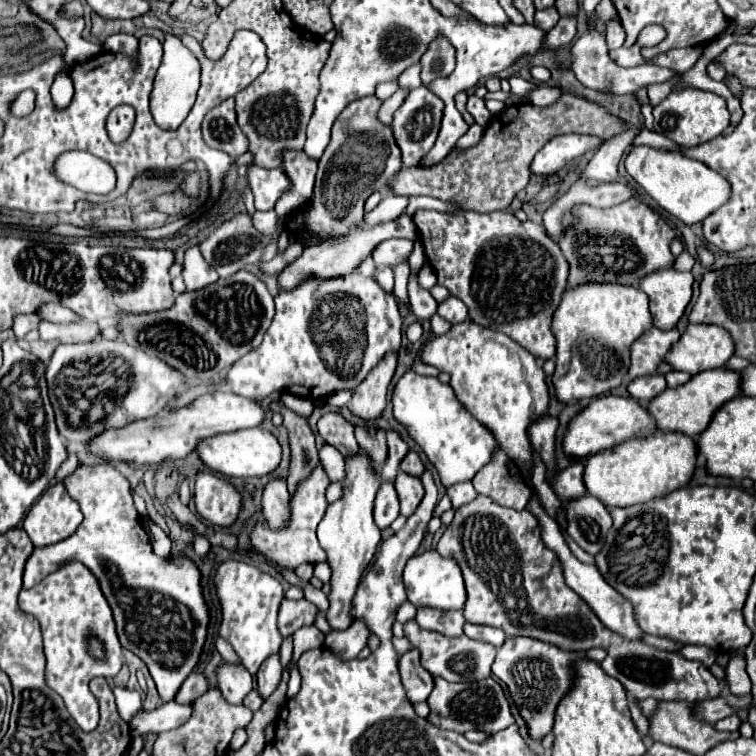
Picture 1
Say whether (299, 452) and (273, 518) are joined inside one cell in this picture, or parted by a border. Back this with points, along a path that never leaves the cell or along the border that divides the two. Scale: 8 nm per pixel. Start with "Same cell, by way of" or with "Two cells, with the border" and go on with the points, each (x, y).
Two cells, with the border (286, 480), (287, 488), (291, 496)

